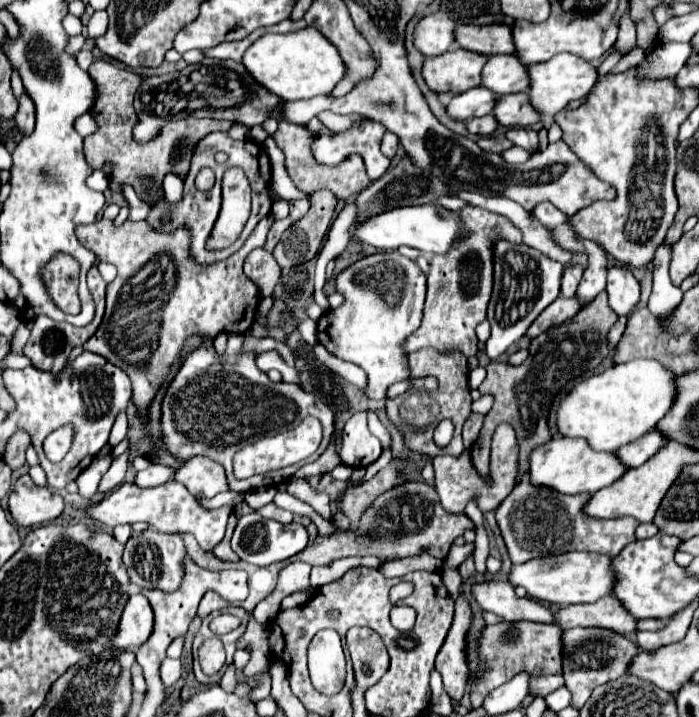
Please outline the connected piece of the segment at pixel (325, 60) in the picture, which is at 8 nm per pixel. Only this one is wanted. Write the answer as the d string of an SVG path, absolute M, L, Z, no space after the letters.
M306 27L304 35L300 35L300 31L286 35L278 33L262 35L242 55L242 65L258 85L262 85L282 101L328 95L334 89L334 85L344 77L342 57L338 57L334 45L312 27Z

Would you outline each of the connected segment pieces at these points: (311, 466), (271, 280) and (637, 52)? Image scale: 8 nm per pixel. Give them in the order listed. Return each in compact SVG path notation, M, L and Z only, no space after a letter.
M330 443L330 447L326 449L324 455L320 455L314 463L308 463L304 467L300 467L294 477L296 479L304 479L304 477L312 477L312 475L324 475L324 473L330 473L338 463L338 453L334 449L334 443Z
M254 249L244 259L244 273L250 281L256 283L260 291L274 291L280 281L280 267L274 263L274 257L264 249Z
M639 47L631 51L626 57L623 57L618 64L616 64L611 70L611 74L617 74L620 72L623 72L633 66L637 67L638 69L638 63L644 59L645 54L643 54L643 50Z

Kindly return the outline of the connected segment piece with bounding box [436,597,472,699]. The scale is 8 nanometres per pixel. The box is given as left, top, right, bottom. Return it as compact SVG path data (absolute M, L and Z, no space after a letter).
M464 597L456 601L454 623L446 635L442 649L436 655L436 669L442 675L442 683L446 693L452 699L462 699L464 687L468 681L468 665L466 665L466 631L472 621L470 605Z

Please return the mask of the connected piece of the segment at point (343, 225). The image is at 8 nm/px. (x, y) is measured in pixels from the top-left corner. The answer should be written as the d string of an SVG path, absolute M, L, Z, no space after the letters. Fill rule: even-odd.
M348 203L340 213L338 217L334 219L330 231L328 231L328 241L326 245L322 247L320 255L318 255L318 263L316 263L316 287L314 287L314 301L316 303L324 303L326 301L326 295L322 291L324 283L326 283L326 265L330 259L338 257L348 241L350 241L350 225L354 223L354 217L356 217L356 203Z

